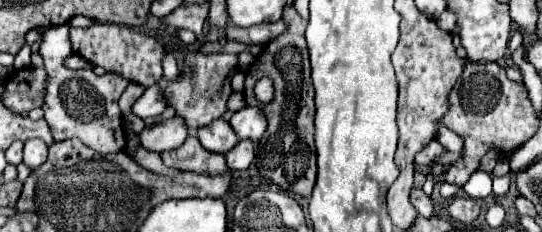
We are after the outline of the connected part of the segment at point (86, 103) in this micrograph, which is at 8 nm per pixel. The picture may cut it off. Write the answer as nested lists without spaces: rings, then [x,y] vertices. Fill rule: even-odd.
[[[62,24],[58,28],[48,28],[42,36],[40,54],[48,72],[46,100],[44,100],[44,118],[54,134],[56,142],[66,138],[80,138],[88,148],[110,154],[126,148],[126,130],[122,124],[122,112],[118,108],[118,98],[128,86],[128,80],[118,74],[94,74],[92,70],[70,70],[64,66],[62,46],[70,46],[70,26]]]

